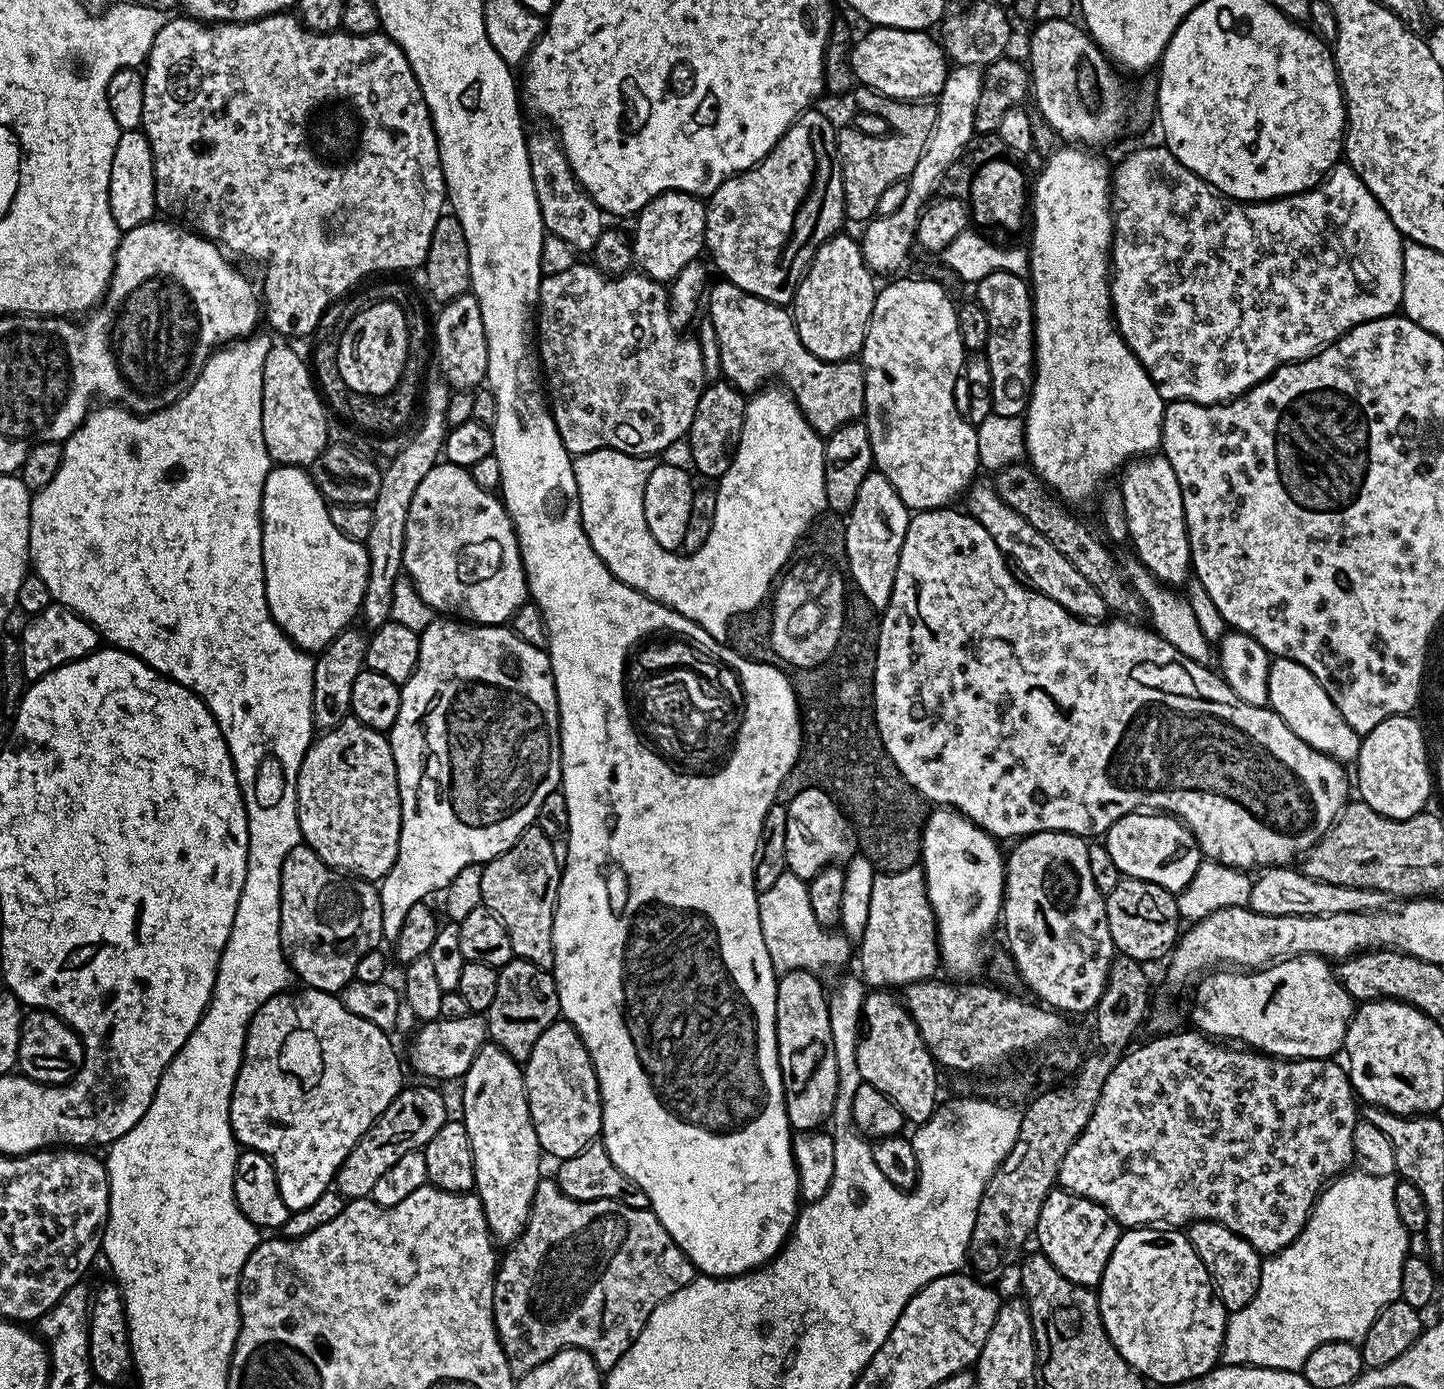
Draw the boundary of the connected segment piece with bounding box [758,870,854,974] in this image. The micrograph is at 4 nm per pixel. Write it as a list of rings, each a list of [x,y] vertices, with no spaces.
[[[784,871],[770,890],[759,893],[758,899],[762,938],[766,938],[766,950],[777,973],[802,970],[820,974],[823,968],[842,967],[848,955],[851,952],[853,955],[853,945],[842,931],[823,928],[818,918],[814,918],[814,910],[810,910],[808,885],[792,872]]]

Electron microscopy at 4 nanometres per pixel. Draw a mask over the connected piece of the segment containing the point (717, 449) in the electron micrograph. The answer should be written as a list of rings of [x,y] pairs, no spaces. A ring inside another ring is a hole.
[[[712,382],[705,387],[698,402],[698,410],[694,410],[694,422],[690,422],[690,430],[686,437],[688,452],[692,455],[691,467],[697,473],[700,471],[704,476],[729,475],[730,462],[734,458],[742,434],[745,403],[745,393],[734,384]]]

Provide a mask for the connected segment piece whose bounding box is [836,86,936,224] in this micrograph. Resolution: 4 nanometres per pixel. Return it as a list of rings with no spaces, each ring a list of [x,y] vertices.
[[[863,86],[855,89],[855,96],[855,107],[859,111],[886,118],[892,131],[886,135],[874,136],[862,134],[850,124],[837,129],[836,153],[843,171],[844,215],[850,222],[852,220],[862,224],[877,213],[878,199],[887,186],[901,183],[911,176],[922,156],[920,136],[924,136],[924,132],[932,132],[936,121],[936,106],[932,102],[895,100]]]

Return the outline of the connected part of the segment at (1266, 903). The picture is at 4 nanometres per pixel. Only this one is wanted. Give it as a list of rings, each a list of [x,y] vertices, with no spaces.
[[[1269,866],[1263,869],[1252,881],[1247,907],[1267,916],[1333,916],[1371,912],[1385,907],[1386,897],[1382,892],[1322,882],[1305,876],[1303,871],[1296,869],[1295,872],[1294,869],[1292,866]]]

